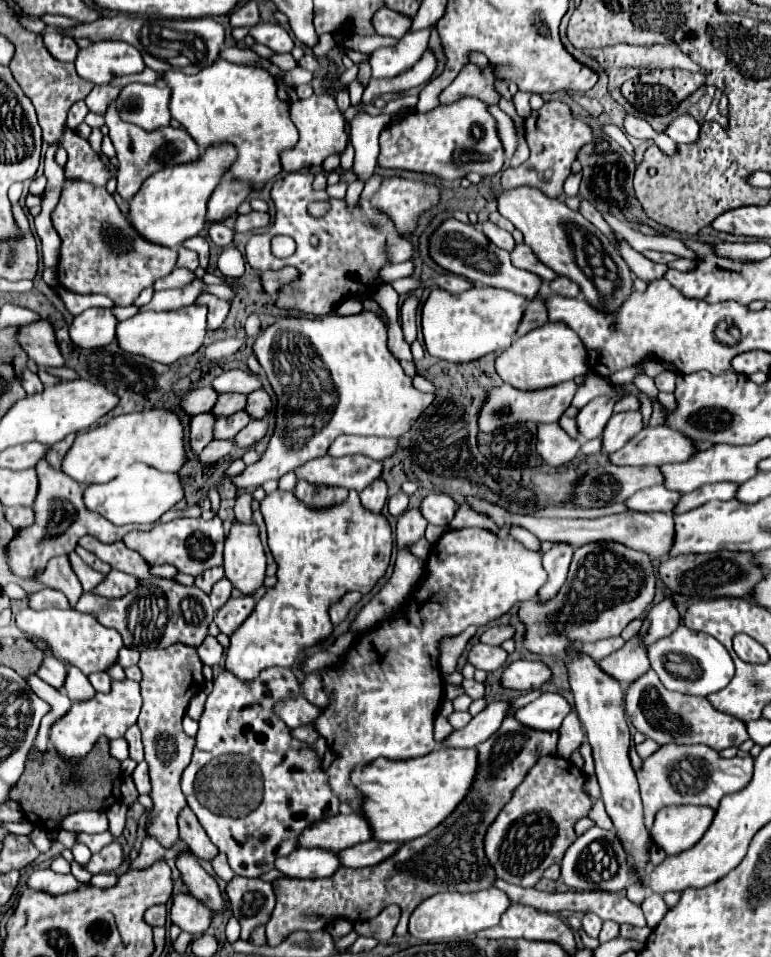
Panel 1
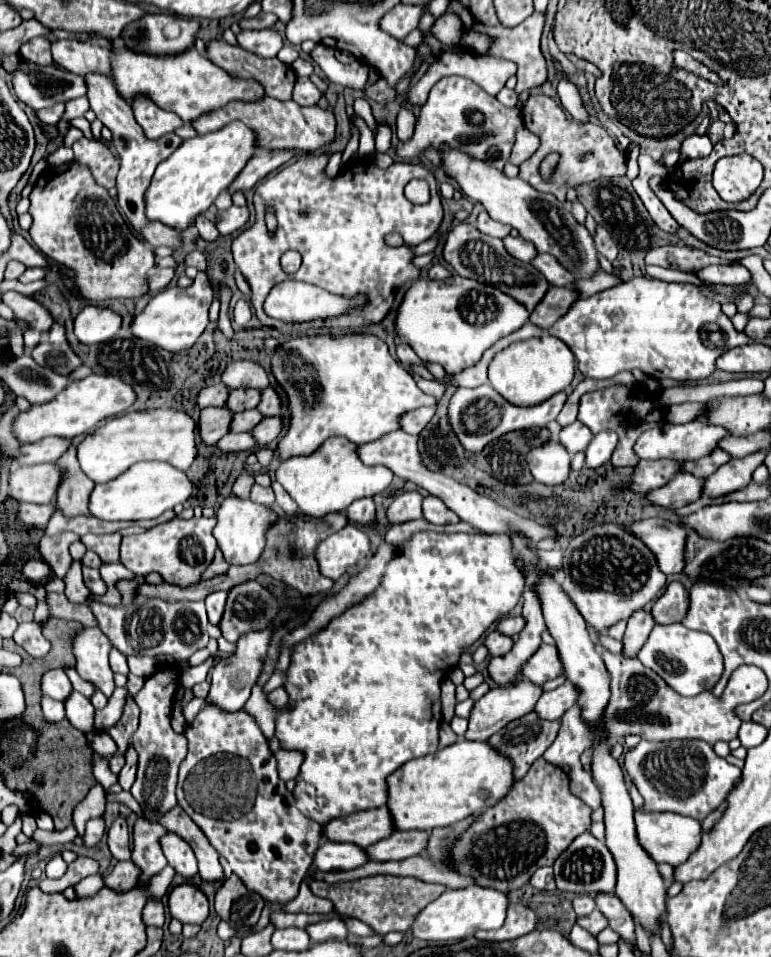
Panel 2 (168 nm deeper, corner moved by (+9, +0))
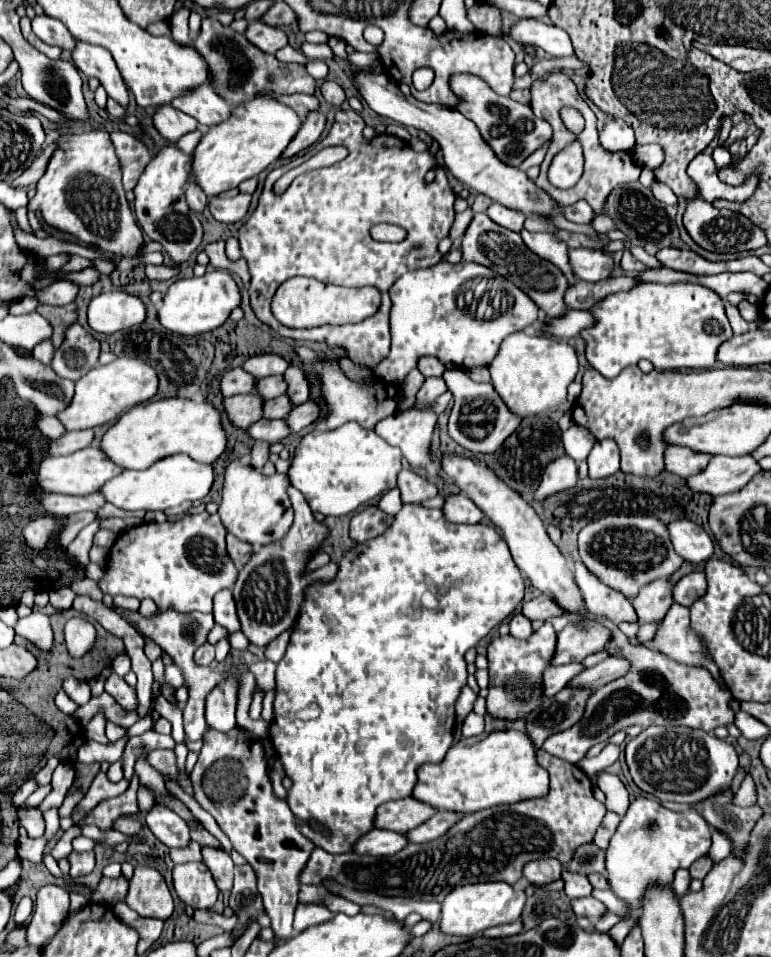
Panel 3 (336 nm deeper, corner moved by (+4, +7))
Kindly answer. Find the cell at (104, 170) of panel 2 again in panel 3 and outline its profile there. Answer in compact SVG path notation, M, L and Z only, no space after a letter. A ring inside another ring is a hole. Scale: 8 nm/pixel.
M113 131L111 141L121 159L123 187L127 191L133 191L135 183L139 181L139 175L143 173L143 167L147 167L147 163L151 161L153 155L145 143L141 143L139 139L135 139L133 135L123 133L123 131Z

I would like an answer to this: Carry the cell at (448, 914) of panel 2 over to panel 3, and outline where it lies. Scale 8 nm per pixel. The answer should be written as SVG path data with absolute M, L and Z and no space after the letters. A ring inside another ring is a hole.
M471 883L455 887L455 891L451 891L443 901L441 931L447 935L474 937L489 927L515 923L523 913L525 899L525 891L509 883Z

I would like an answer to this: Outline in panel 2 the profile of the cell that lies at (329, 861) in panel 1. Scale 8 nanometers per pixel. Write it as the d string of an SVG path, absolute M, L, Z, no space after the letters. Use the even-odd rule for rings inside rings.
M322 840L316 854L312 868L320 872L340 872L340 870L352 870L368 862L368 856L364 848L354 844L338 844Z

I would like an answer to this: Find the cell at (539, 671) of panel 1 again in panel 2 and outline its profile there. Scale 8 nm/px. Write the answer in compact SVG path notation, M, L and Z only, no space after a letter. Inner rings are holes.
M542 644L526 662L522 670L524 678L528 678L534 684L544 684L546 680L554 680L562 674L562 662L558 658L556 646Z

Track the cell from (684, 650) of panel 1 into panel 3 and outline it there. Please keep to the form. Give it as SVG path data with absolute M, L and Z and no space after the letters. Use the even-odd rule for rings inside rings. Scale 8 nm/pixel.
M673 603L665 615L655 639L647 641L645 645L649 649L669 655L671 659L675 659L679 663L707 667L713 673L713 677L718 679L720 686L725 687L717 665L711 661L711 657L707 653L707 647L689 629L689 607Z

